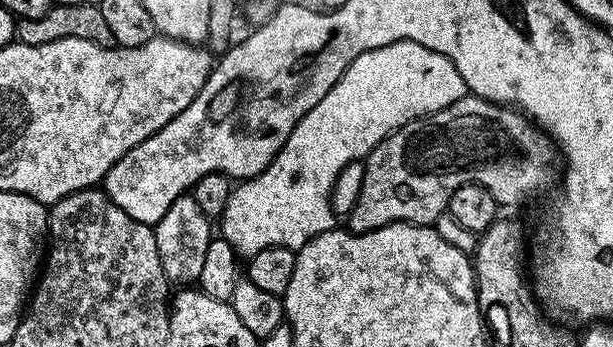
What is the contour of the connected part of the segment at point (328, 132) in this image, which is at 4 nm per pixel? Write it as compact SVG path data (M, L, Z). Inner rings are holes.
M394 42L381 48L373 48L345 68L345 72L325 92L325 97L306 114L293 128L289 140L277 152L277 156L255 178L240 181L232 189L229 204L225 204L225 212L221 215L223 230L221 237L235 249L235 253L244 259L257 256L265 248L287 246L298 251L313 236L326 230L336 229L335 210L331 207L331 189L339 178L339 173L350 162L358 163L366 159L371 150L381 140L385 140L395 130L400 130L418 118L427 118L431 114L449 108L457 100L468 97L469 91L465 80L461 80L461 72L441 52L433 52L416 42Z

